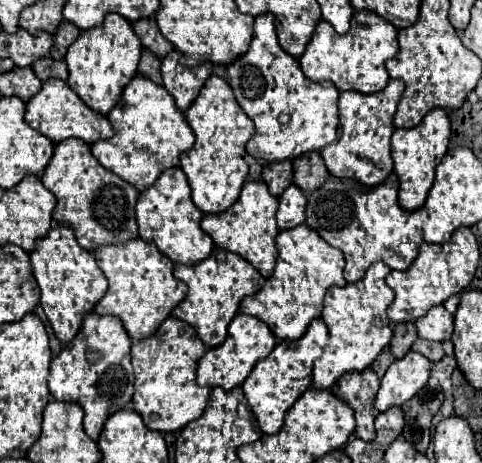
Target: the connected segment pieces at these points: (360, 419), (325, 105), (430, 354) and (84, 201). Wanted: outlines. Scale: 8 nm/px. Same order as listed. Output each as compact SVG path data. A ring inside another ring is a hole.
M366 369L358 375L344 375L330 391L348 403L354 409L356 417L356 437L362 441L374 441L374 399L378 393L380 381L374 371Z
M262 15L254 21L254 39L244 57L226 69L236 101L256 125L256 135L246 151L258 161L296 159L310 151L320 151L338 137L338 97L340 91L330 81L314 83L304 77L298 59L288 55L276 37L274 17Z
M418 339L418 341L414 343L412 351L426 355L426 357L428 357L432 363L438 363L438 361L444 357L442 343L438 343L438 341L424 341L424 339Z
M66 139L56 145L54 159L42 175L42 183L58 199L52 213L54 221L74 229L78 245L92 253L100 245L126 243L138 237L138 225L134 217L134 207L138 201L138 191L128 183L122 183L118 175L110 175L90 153L90 147L82 139Z

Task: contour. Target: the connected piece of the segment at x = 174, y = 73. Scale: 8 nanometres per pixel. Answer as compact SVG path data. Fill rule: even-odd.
M172 51L170 55L166 55L166 59L162 59L164 87L174 97L180 111L186 111L192 105L192 101L196 99L196 95L204 87L210 73L212 73L210 63L196 67L194 73L188 67L180 65L180 53L178 51Z

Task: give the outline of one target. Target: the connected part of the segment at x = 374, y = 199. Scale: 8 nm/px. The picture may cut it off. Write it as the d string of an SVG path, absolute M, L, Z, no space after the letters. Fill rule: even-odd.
M394 173L378 187L362 187L352 179L328 177L318 191L306 197L306 225L344 253L344 279L348 283L360 281L366 269L376 261L386 263L390 269L406 271L418 255L426 209L404 211L398 205L398 179Z

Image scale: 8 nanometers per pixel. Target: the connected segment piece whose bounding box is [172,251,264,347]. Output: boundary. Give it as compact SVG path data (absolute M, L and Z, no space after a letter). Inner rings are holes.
M228 251L222 255L224 255L224 261L220 261L218 253L212 253L208 259L196 265L176 265L174 267L174 277L188 285L188 295L172 311L172 315L192 325L206 347L222 345L222 341L228 335L228 325L238 313L240 301L248 295L258 293L260 287L264 285L264 277L250 263L246 263L240 255L228 253Z

